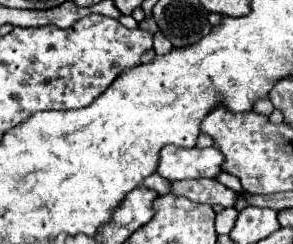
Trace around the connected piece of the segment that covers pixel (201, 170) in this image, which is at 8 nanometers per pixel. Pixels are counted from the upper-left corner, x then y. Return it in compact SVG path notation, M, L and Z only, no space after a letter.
M165 146L161 150L161 160L157 172L171 180L189 180L189 178L215 178L221 172L225 156L217 148L179 148Z

